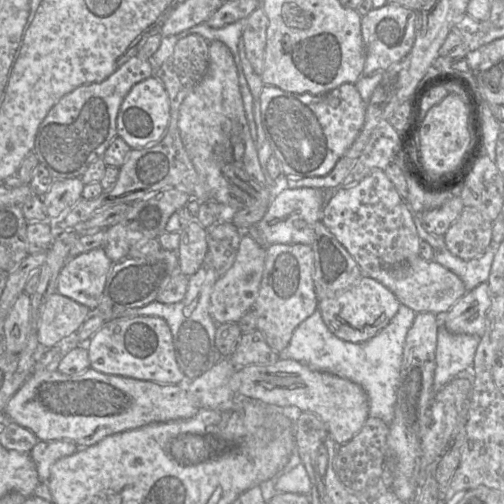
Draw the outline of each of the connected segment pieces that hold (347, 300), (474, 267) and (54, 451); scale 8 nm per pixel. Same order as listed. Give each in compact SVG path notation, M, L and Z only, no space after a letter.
M363 275L353 286L337 292L334 297L319 300L318 308L329 330L338 338L359 343L374 337L396 315L401 303L383 284Z
M420 220L413 221L420 239L432 247L433 260L455 273L463 281L467 292L488 281L497 245L491 243L482 255L463 260L447 249L444 236L430 234L425 231Z
M68 440L38 441L29 452L33 460L40 482L47 482L51 468L61 458L71 456L78 451L79 447Z

